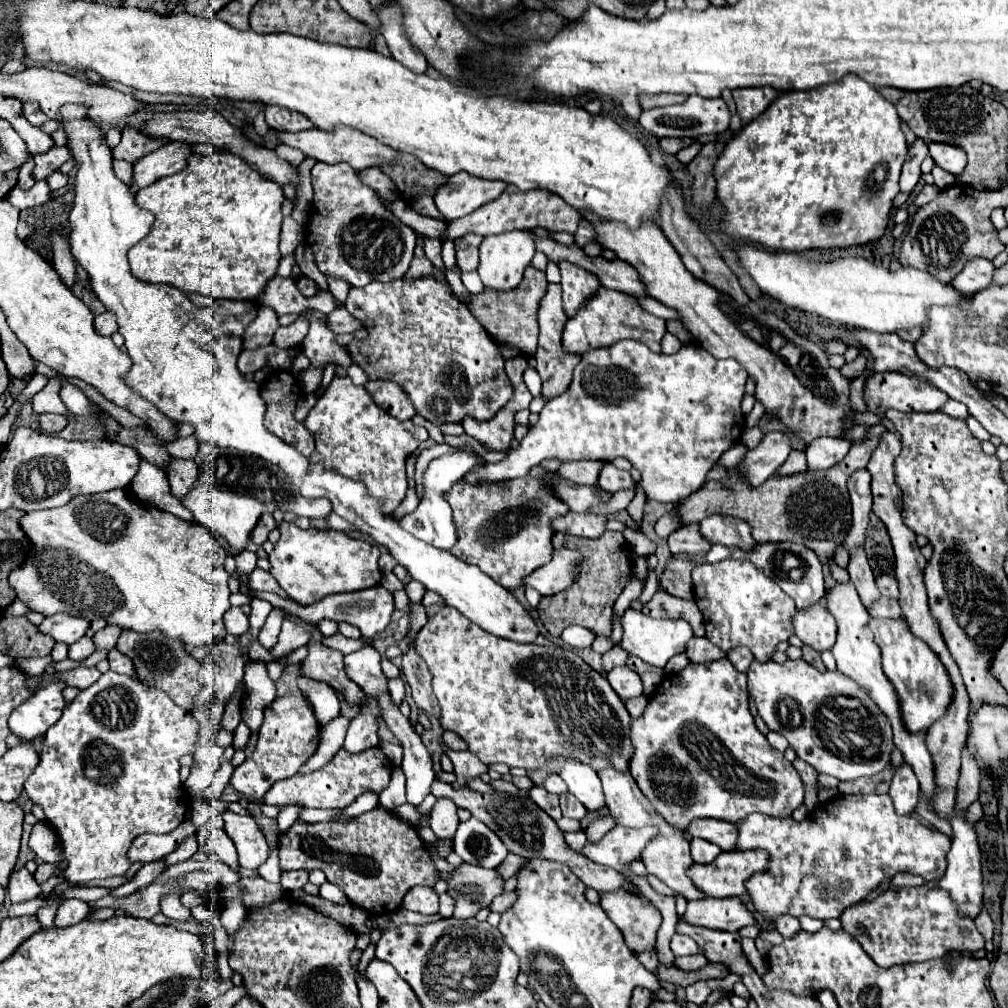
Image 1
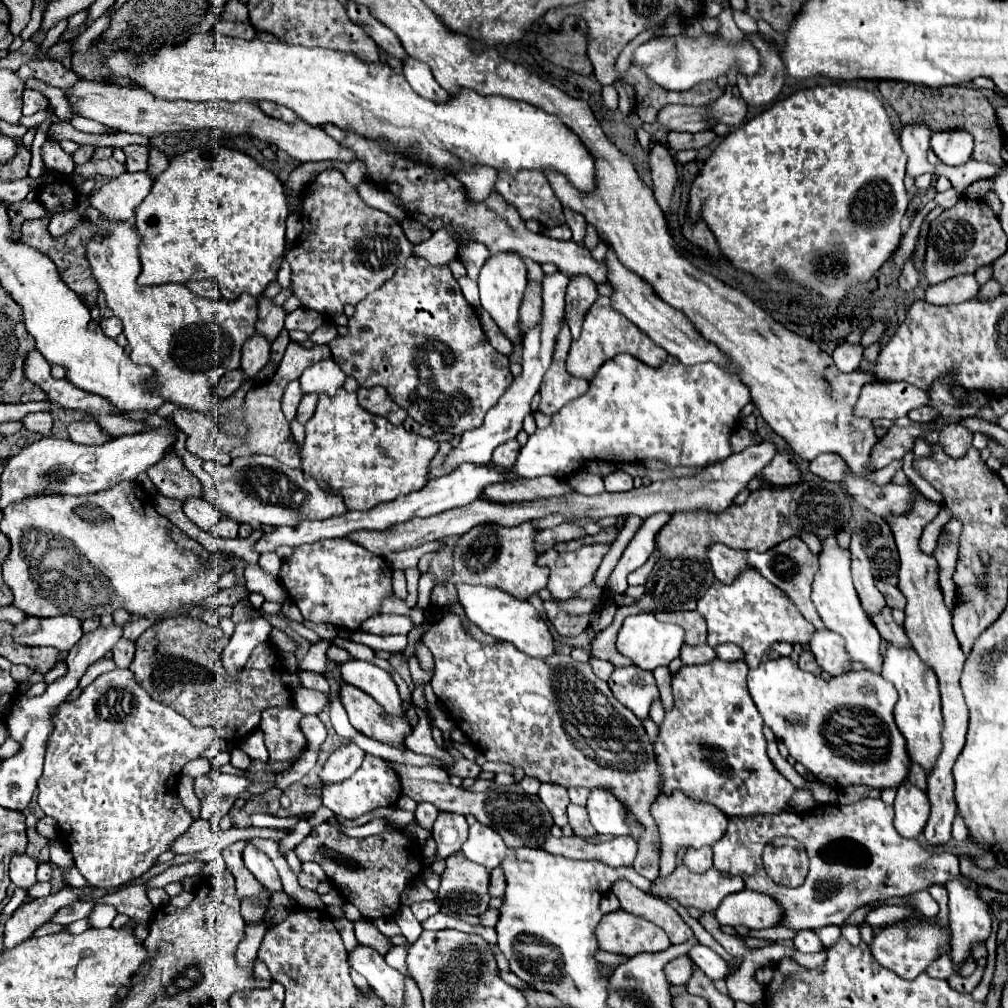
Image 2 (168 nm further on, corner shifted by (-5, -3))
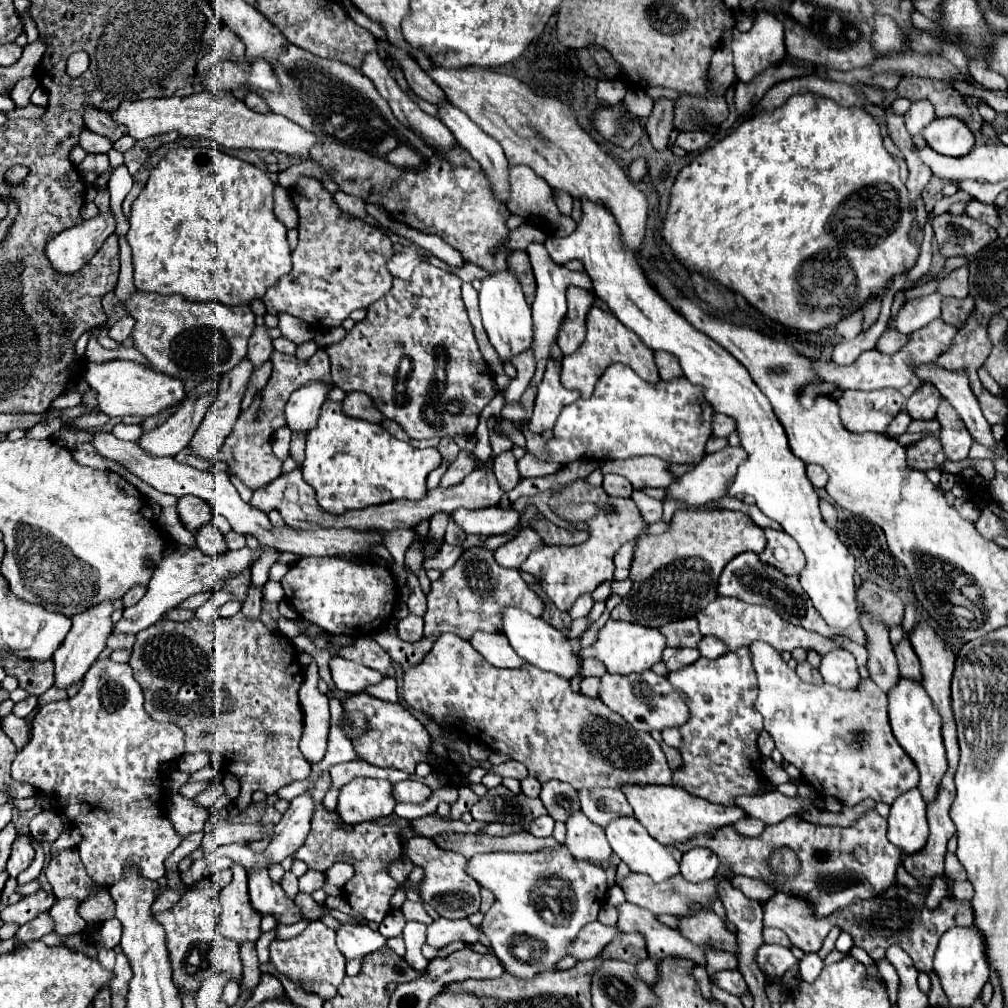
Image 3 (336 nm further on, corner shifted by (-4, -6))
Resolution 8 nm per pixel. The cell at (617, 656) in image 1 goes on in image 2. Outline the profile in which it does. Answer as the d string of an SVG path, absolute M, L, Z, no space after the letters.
M591 658L589 662L591 662L591 666L593 666L593 672L595 672L599 678L603 678L603 680L607 680L607 678L611 676L611 672L615 670L615 666L611 666L611 662L607 662L607 660L595 660L595 658Z

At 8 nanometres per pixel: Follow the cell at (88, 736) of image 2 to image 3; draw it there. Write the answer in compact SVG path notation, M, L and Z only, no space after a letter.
M98 659L86 673L80 691L64 701L44 705L32 721L32 741L18 751L12 763L12 777L34 785L38 791L54 795L60 811L78 821L84 841L78 845L84 869L100 885L112 885L122 879L128 863L136 863L148 879L164 875L164 859L180 845L166 809L162 807L160 767L184 753L184 733L170 723L158 723L144 711L144 695L132 677L128 663Z

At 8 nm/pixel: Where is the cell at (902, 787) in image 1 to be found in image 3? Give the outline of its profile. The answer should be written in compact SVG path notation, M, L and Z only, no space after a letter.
M918 789L902 793L890 807L888 839L904 853L918 853L928 839L926 803Z

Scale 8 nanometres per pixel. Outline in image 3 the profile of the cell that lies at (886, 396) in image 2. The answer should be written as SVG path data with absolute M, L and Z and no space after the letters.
M896 389L844 391L836 397L842 425L854 433L884 433L890 421L900 413L904 397Z

